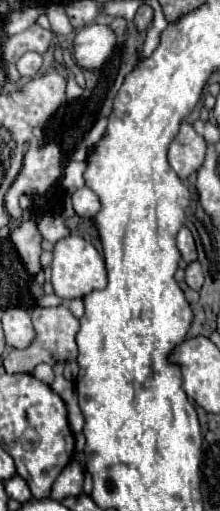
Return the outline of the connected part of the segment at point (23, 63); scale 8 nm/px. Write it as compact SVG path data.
M26 53L16 61L16 69L22 77L34 77L42 67L42 57L38 53Z

